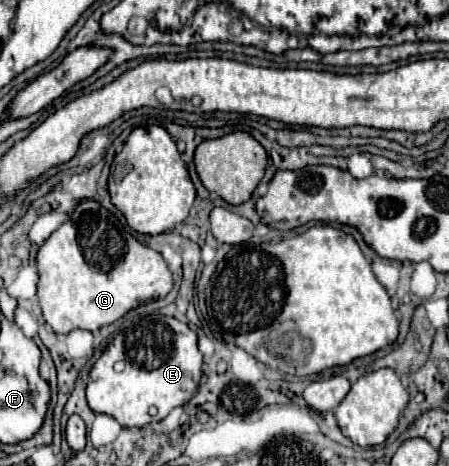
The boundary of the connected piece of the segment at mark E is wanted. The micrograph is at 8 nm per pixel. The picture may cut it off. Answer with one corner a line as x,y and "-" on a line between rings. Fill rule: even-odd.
148,315
140,323
136,323
130,331
130,343
124,333
116,335
114,341
104,349
102,357
90,371
88,379
88,405
96,413
104,413
114,417
122,427
144,427
150,423
162,421
174,407
186,405
198,391
198,383
202,379
202,353
198,351
196,333
182,321
166,315
-
124,361
126,367
122,373
114,371
114,365

